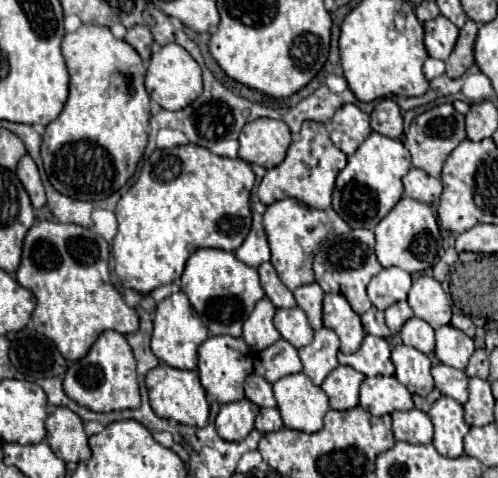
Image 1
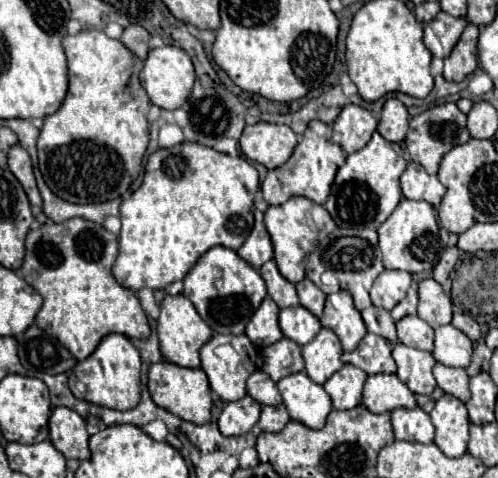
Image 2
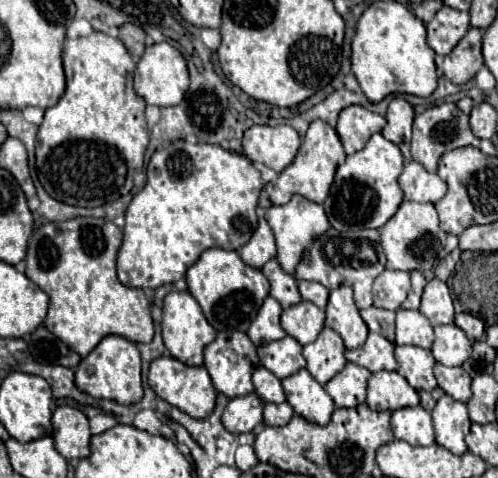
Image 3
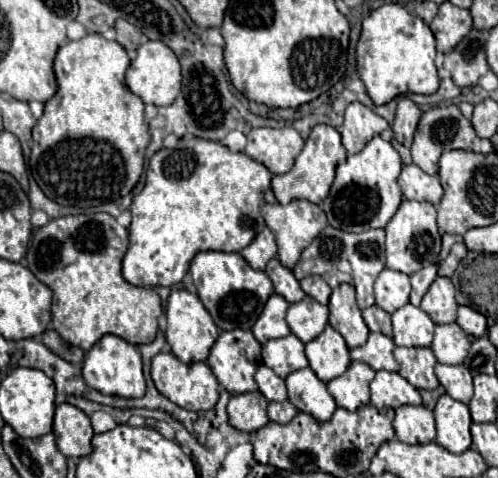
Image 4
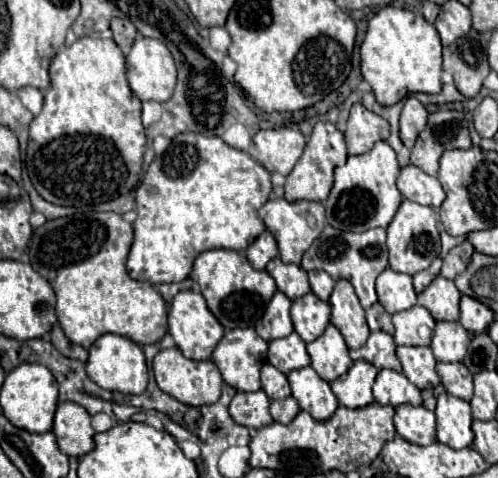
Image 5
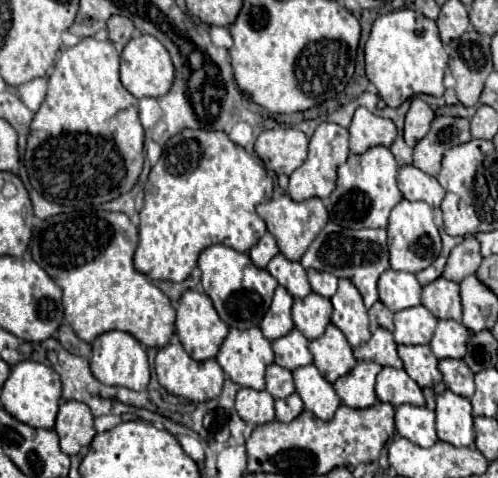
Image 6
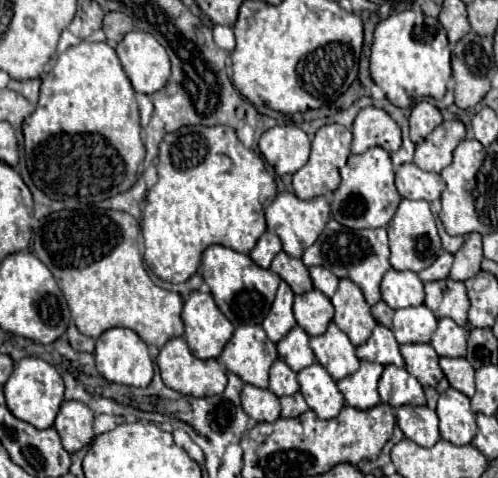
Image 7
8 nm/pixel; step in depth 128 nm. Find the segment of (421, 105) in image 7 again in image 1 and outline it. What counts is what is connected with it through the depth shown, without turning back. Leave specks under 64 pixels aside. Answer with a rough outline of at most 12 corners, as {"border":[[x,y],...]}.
{"border":[[380,100],[370,116],[372,130],[402,138],[404,120],[400,106]]}

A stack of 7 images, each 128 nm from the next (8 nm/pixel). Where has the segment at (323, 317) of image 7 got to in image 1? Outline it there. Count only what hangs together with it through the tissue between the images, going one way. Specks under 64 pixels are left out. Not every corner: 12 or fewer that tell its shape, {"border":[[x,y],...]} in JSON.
{"border":[[302,308],[278,310],[274,324],[294,348],[308,346],[314,330]]}

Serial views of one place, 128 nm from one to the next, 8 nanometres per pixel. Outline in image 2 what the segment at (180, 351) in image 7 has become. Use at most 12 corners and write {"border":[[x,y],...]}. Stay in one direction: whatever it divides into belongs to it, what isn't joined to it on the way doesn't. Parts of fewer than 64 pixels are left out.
{"border":[[168,360],[148,372],[158,406],[188,420],[210,420],[212,392],[200,368]]}

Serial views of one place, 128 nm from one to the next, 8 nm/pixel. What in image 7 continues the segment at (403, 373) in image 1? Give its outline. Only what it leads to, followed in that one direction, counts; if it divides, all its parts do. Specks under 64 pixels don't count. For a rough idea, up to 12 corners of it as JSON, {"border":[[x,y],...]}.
{"border":[[404,344],[408,372],[424,388],[444,378],[430,344]]}

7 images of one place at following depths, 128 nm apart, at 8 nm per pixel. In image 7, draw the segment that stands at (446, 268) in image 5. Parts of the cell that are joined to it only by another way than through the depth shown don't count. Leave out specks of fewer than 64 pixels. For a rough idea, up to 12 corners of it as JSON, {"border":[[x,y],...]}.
{"border":[[472,232],[454,254],[452,280],[480,272],[482,234]]}

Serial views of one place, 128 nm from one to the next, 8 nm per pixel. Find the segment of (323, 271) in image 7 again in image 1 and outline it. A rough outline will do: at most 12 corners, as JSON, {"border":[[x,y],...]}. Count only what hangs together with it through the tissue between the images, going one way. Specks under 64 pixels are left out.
{"border":[[298,286],[294,298],[314,330],[322,326],[322,288]]}

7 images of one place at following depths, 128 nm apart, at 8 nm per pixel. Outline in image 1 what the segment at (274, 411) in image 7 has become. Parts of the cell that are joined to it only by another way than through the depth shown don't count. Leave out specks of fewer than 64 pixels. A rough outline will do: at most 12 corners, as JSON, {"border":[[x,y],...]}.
{"border":[[250,400],[224,404],[216,430],[224,440],[248,436],[258,416]]}

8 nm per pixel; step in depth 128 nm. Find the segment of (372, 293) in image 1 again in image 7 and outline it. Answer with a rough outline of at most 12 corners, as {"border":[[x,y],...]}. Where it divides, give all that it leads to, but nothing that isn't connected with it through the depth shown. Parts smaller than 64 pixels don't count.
{"border":[[390,268],[382,300],[394,310],[424,304],[416,272]]}

